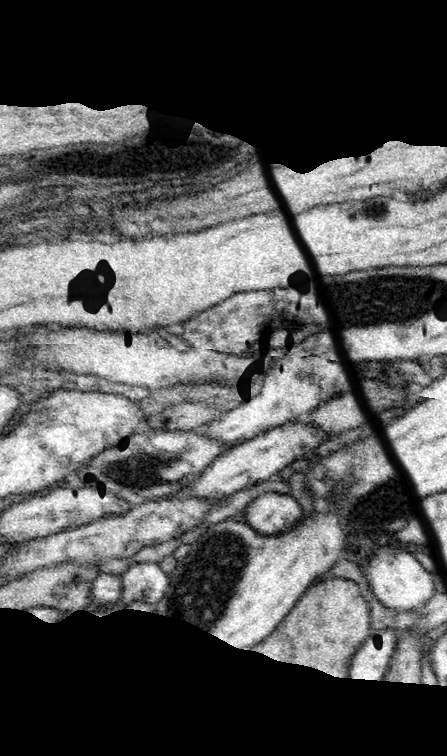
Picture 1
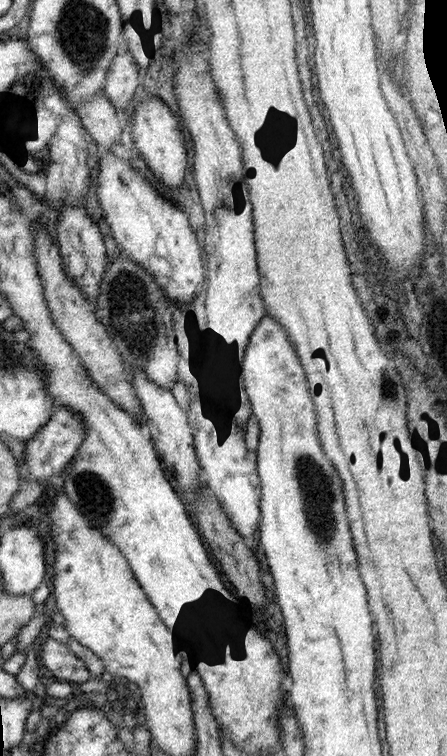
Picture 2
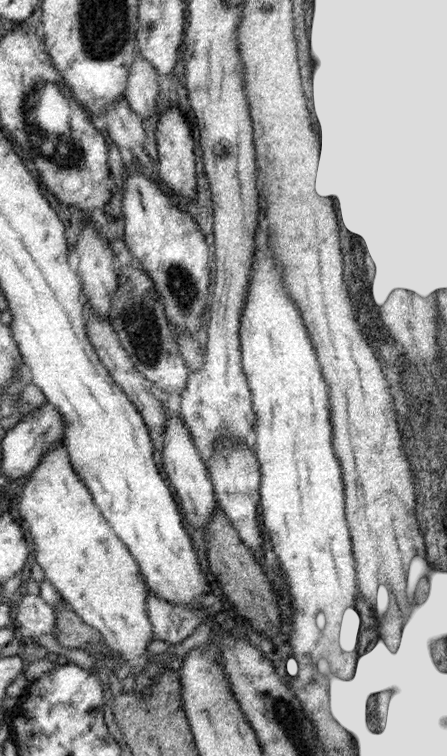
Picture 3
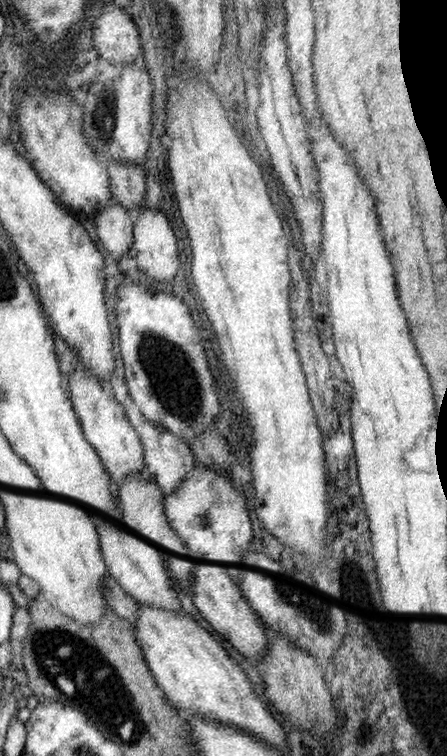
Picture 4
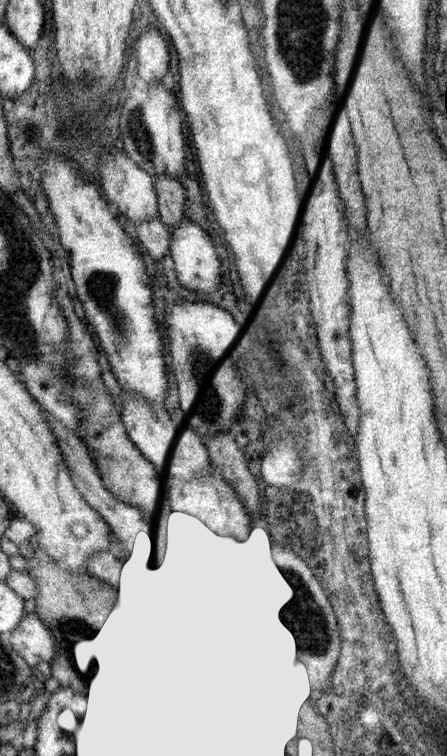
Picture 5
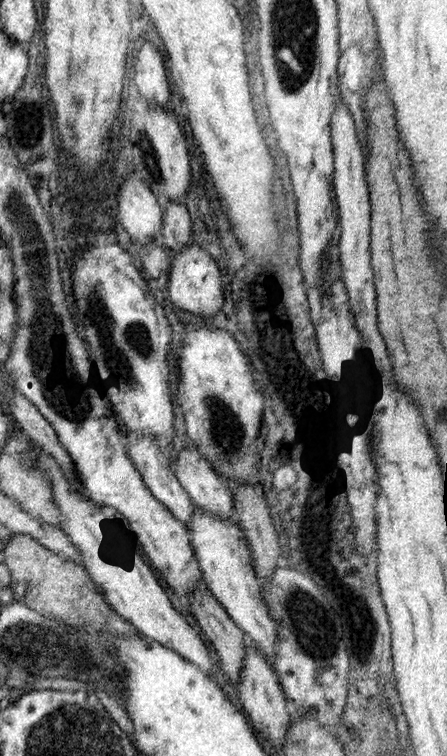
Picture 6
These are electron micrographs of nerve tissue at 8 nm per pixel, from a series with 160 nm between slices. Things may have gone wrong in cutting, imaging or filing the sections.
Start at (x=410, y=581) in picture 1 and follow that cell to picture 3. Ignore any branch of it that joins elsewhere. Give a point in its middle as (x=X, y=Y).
(x=2, y=552)

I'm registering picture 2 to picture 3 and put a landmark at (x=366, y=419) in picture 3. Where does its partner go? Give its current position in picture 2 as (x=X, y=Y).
(x=369, y=426)

